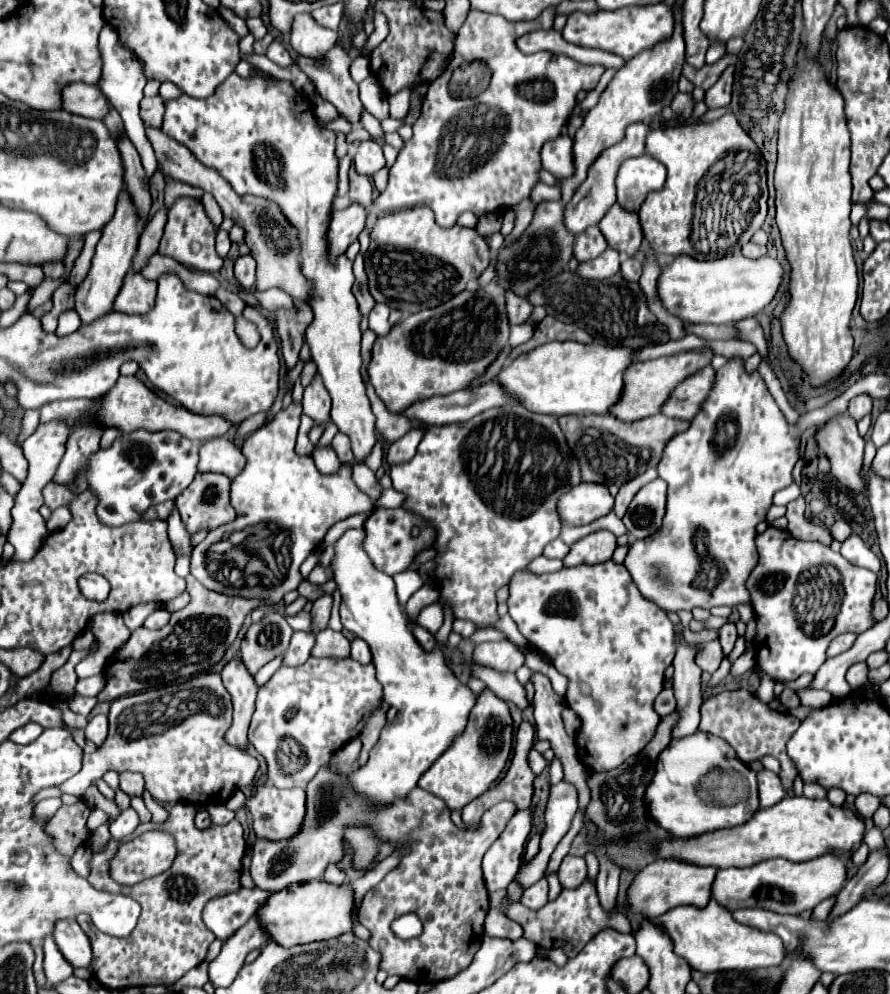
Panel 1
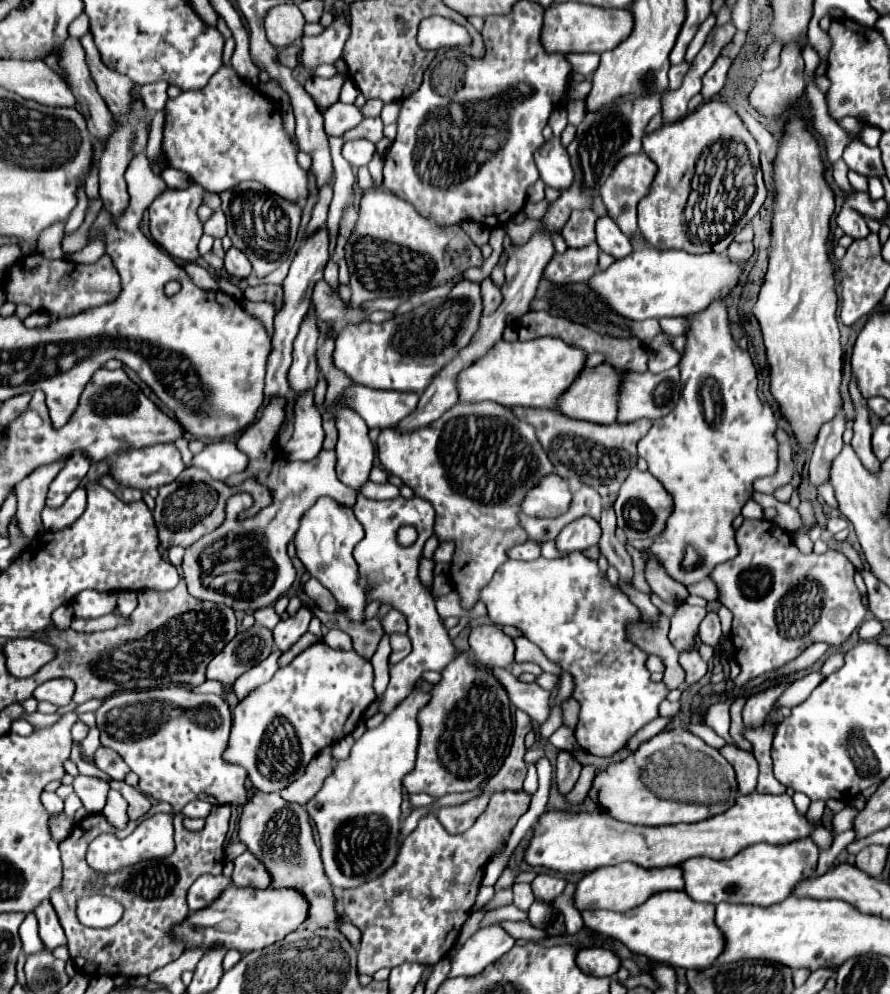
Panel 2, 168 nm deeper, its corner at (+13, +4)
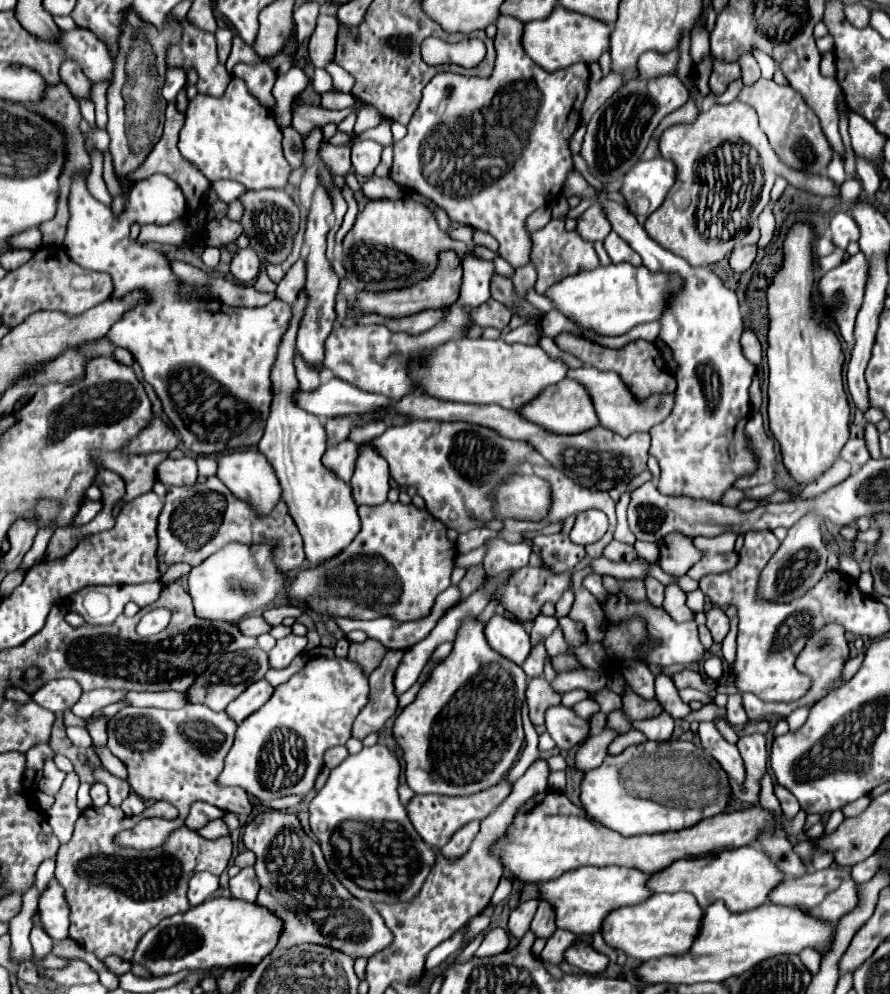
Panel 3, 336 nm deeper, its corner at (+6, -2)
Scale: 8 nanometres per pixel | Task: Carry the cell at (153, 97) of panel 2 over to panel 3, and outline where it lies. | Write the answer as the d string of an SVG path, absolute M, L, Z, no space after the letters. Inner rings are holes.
M168 68L166 82L164 82L164 88L162 88L162 96L168 102L174 102L176 94L184 88L184 84L186 84L186 70L184 68Z

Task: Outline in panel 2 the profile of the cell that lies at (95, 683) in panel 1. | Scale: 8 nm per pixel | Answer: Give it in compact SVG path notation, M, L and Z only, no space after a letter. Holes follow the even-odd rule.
M55 678L37 686L33 696L37 700L49 700L57 706L67 706L73 698L73 692L75 692L75 682L71 682L69 678Z

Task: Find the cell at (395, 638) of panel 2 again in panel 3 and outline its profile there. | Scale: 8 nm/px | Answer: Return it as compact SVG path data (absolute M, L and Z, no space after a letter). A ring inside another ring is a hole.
M386 652L378 668L370 674L370 702L354 720L352 738L366 738L370 732L378 732L384 722L396 712L398 698L394 694L394 670L402 658L402 652Z

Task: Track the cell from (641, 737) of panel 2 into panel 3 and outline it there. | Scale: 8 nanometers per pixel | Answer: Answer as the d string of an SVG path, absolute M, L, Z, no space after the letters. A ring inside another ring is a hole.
M708 704L704 705L698 711L693 711L689 715L683 718L683 721L692 723L694 721L701 722L701 721L713 721L716 716L725 717L726 710L725 708L721 708L716 704Z

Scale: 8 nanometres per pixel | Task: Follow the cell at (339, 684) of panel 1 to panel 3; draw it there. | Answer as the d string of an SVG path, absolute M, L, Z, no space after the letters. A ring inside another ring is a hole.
M346 658L308 660L298 674L274 690L272 698L260 710L238 726L218 784L240 786L260 802L290 794L308 794L324 766L324 752L332 746L346 744L352 722L366 702L368 678L358 664Z

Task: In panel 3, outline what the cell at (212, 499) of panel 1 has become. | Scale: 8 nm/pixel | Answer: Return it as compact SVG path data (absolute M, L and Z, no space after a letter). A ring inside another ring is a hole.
M210 476L210 478L206 478L206 480L196 482L194 486L182 486L182 488L172 486L172 488L168 488L168 494L166 494L166 500L164 500L164 508L162 508L162 514L160 514L160 518L158 518L158 552L156 552L156 556L158 556L158 560L160 560L162 564L186 562L186 564L190 564L190 566L198 566L198 564L202 564L208 556L212 556L214 552L218 552L220 548L224 548L224 546L230 544L230 542L260 544L260 542L268 542L268 540L272 540L272 544L276 544L276 542L280 544L278 550L272 548L274 554L278 552L278 556L282 556L282 560L276 560L276 558L272 556L272 560L274 560L278 572L282 572L282 574L292 574L292 572L296 572L296 570L304 564L306 556L304 556L304 550L302 550L302 538L300 538L298 528L296 528L296 524L292 522L292 518L290 518L288 508L286 508L284 502L278 502L278 504L276 504L272 516L258 518L254 512L250 512L250 508L248 508L244 502L240 502L236 496L232 496L232 492L218 480L218 476Z

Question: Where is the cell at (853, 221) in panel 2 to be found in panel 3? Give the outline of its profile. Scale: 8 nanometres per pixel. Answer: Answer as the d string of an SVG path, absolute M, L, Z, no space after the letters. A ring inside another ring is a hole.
M838 212L832 220L830 220L830 230L832 230L832 242L836 248L846 250L846 246L850 242L856 242L860 232L858 226L854 224L852 216L848 212Z

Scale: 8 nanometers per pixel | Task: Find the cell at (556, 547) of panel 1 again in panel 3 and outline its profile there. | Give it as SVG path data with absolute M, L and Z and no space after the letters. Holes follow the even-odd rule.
M500 538L486 540L486 556L482 560L486 576L496 576L504 570L518 570L528 564L528 544L508 544Z

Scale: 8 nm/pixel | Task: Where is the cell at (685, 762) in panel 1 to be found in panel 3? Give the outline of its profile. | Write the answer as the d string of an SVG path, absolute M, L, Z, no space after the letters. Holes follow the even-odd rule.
M680 740L642 742L618 756L606 756L604 764L586 772L580 784L580 802L586 814L622 836L688 828L724 812L730 796L726 770L700 746ZM640 790L650 790L650 800Z

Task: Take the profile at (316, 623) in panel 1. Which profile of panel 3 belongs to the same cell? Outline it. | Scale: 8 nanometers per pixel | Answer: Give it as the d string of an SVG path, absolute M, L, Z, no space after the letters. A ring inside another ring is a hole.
M294 634L278 640L274 650L268 654L270 668L274 668L274 670L286 668L294 660L294 656L298 656L306 648L306 642L308 640L304 636L294 636Z

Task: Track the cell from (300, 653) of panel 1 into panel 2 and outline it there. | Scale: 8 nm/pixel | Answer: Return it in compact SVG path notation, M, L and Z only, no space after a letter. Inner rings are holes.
M273 650L263 662L259 662L257 666L253 666L251 670L247 670L237 682L235 682L235 694L237 698L245 698L253 688L265 684L267 680L273 678L273 674L279 670L279 658L281 658L281 650Z

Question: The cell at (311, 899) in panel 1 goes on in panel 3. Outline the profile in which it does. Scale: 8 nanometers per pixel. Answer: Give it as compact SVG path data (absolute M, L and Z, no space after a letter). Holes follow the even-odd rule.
M210 898L150 928L138 942L134 960L130 962L144 966L152 976L168 976L180 970L256 966L274 950L280 932L282 922L266 908L258 908L258 904L234 898Z

